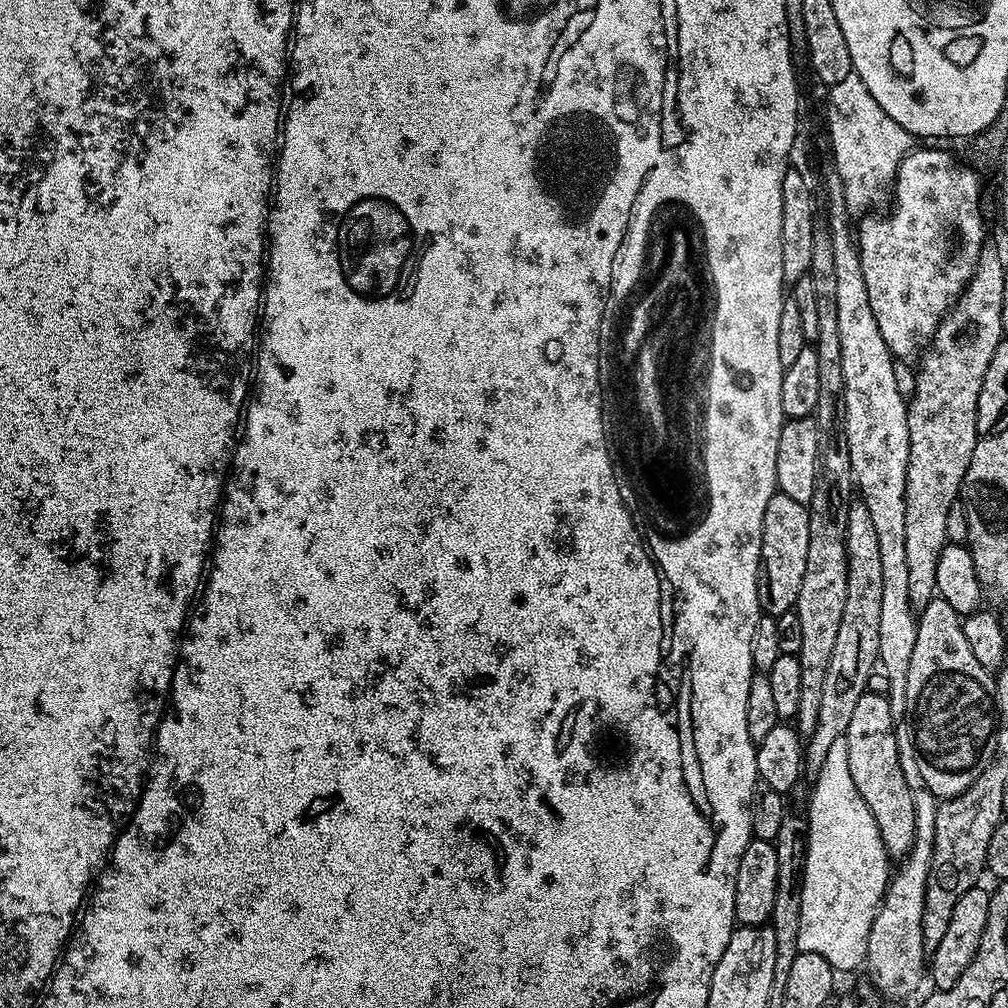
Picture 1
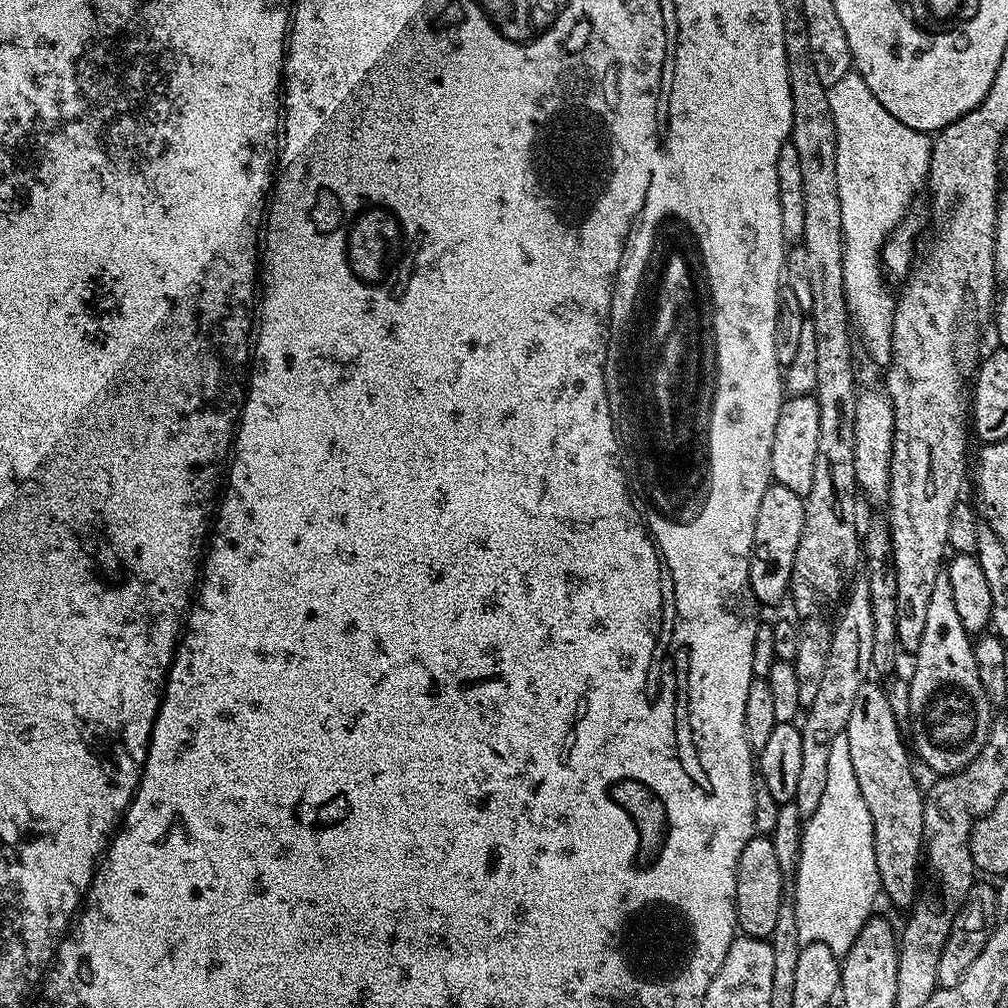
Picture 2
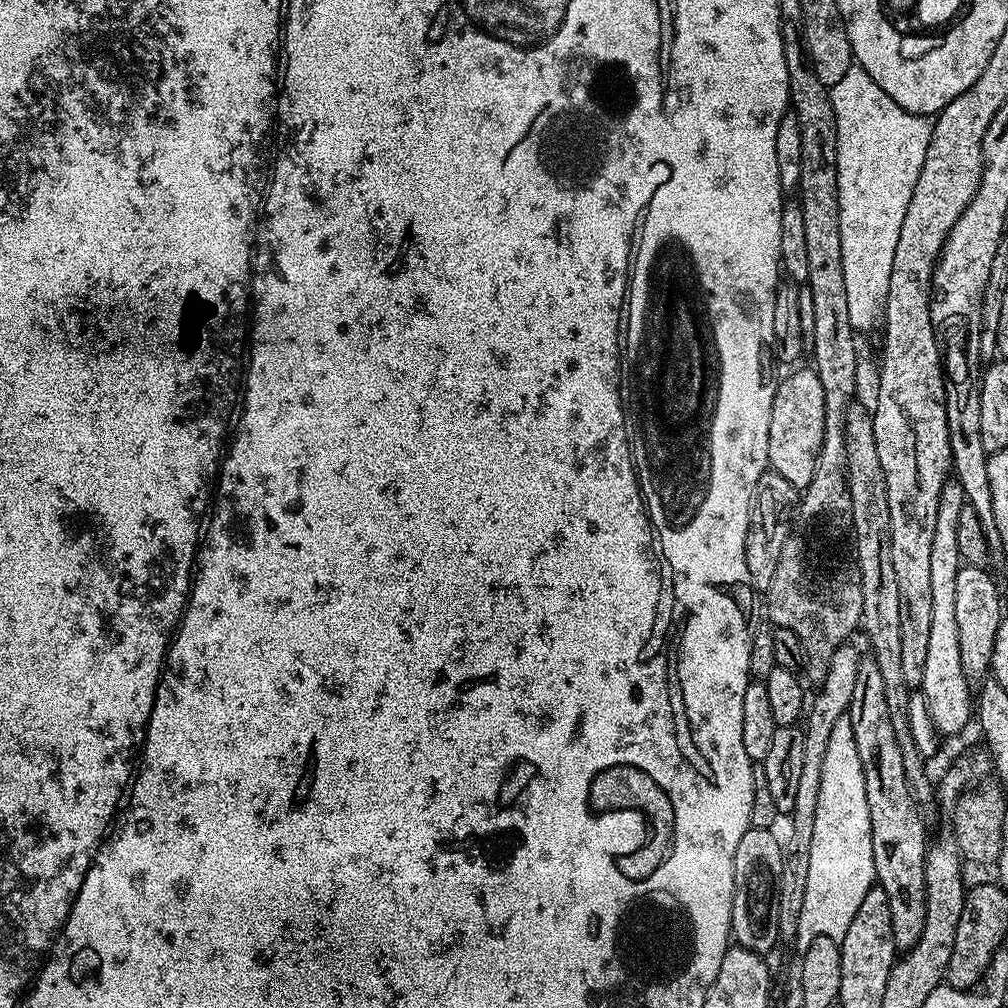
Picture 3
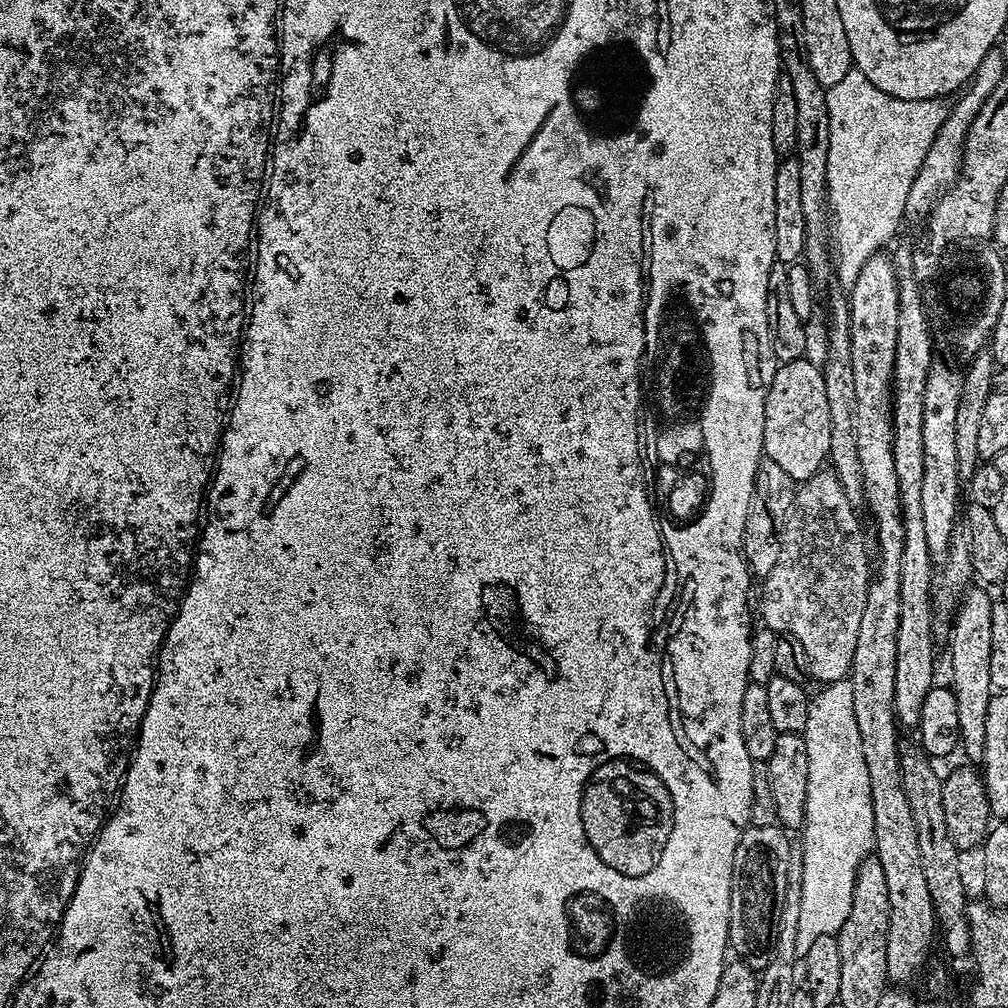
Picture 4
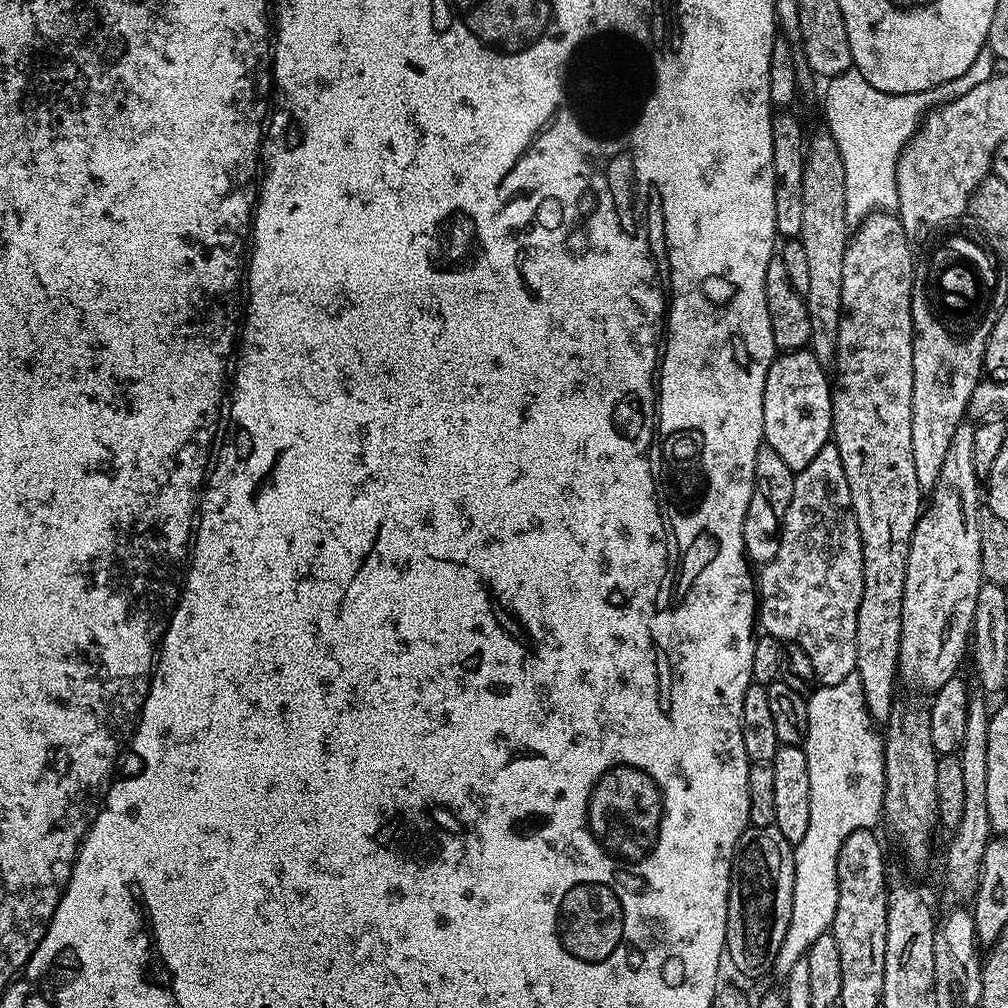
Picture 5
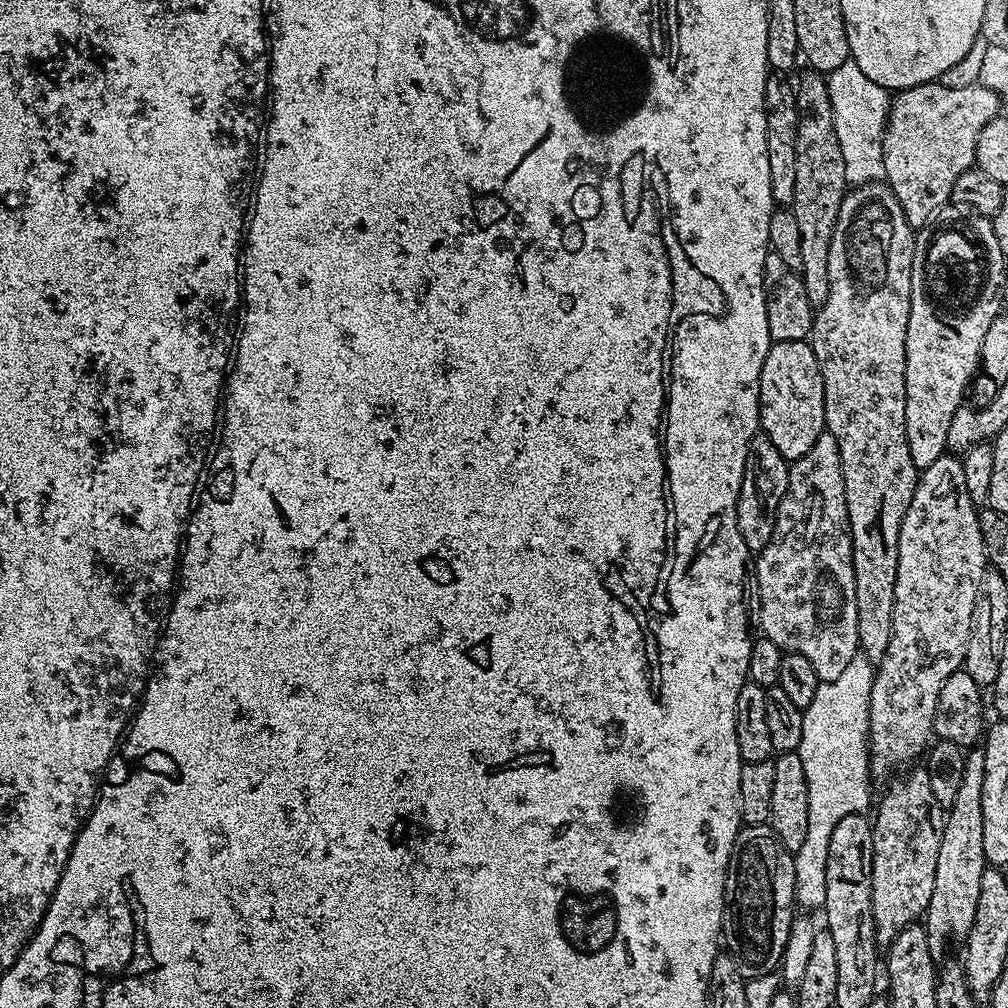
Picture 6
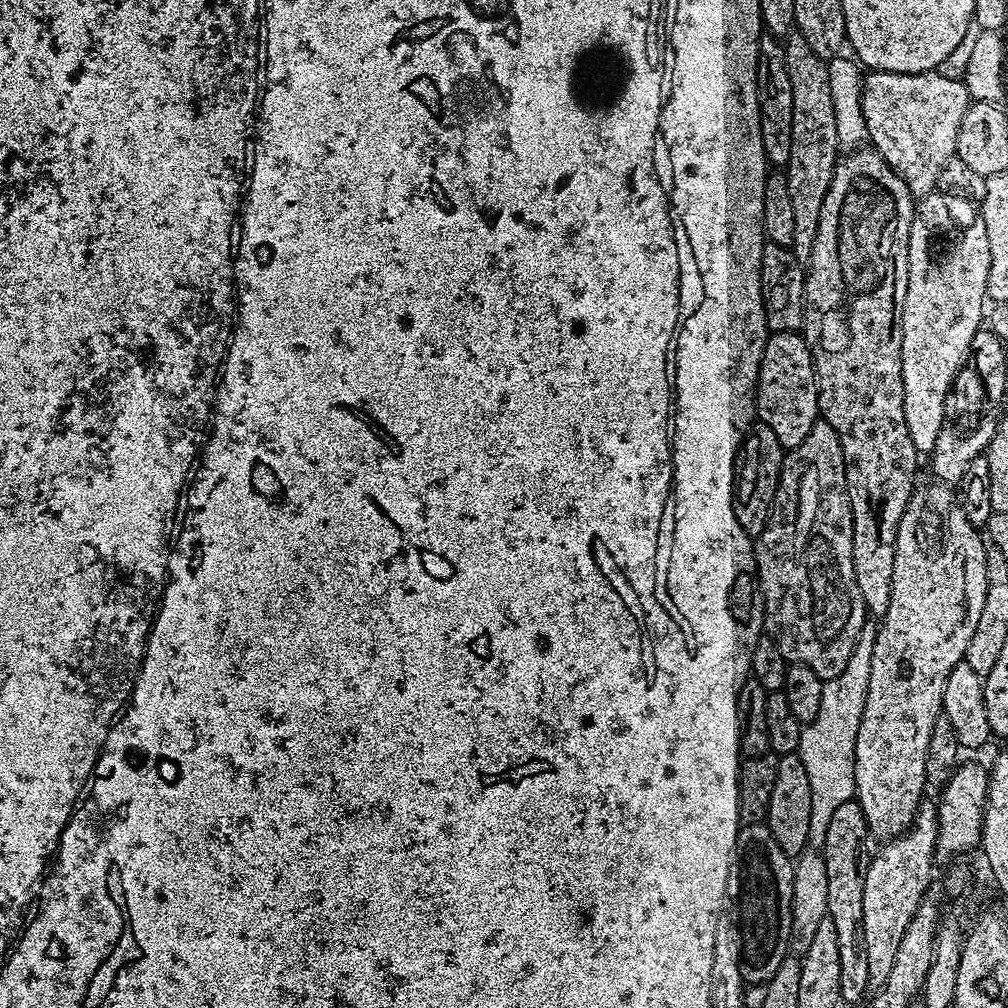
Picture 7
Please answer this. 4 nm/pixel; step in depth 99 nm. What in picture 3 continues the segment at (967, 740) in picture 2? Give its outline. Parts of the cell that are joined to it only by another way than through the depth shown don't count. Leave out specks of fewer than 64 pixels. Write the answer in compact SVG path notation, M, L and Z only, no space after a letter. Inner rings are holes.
M955 482L945 483L940 491L938 519L934 522L934 539L930 549L930 598L932 615L930 639L926 649L926 666L922 670L919 691L924 694L932 727L941 737L947 738L960 732L974 716L974 688L962 674L962 658L958 651L958 622L955 612L955 588L958 570L962 566L958 554L958 514L966 503L962 486Z

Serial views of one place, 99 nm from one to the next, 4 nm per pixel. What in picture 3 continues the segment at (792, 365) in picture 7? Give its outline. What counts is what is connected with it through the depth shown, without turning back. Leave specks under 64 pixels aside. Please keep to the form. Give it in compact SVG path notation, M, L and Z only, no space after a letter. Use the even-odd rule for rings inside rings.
M797 367L783 381L777 383L774 402L770 410L770 442L768 463L771 471L782 474L790 486L798 490L808 487L814 478L814 466L818 462L818 450L822 450L822 434L826 426L826 398L822 394L822 382L811 367Z

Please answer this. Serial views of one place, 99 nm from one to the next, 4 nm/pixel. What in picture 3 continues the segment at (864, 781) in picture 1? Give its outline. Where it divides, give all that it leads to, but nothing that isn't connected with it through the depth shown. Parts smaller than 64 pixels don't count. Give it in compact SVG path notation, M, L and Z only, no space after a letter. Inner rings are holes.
M871 658L861 659L858 679L854 681L854 698L846 714L854 726L854 742L858 745L858 758L862 758L866 778L866 806L870 806L876 884L886 890L890 902L890 926L894 926L897 949L907 950L918 942L922 926L926 924L924 853L929 841L924 840L921 809L906 782L902 750L898 750L898 738L894 738L894 726L890 722L890 706L886 706L882 673L878 670L878 662Z

